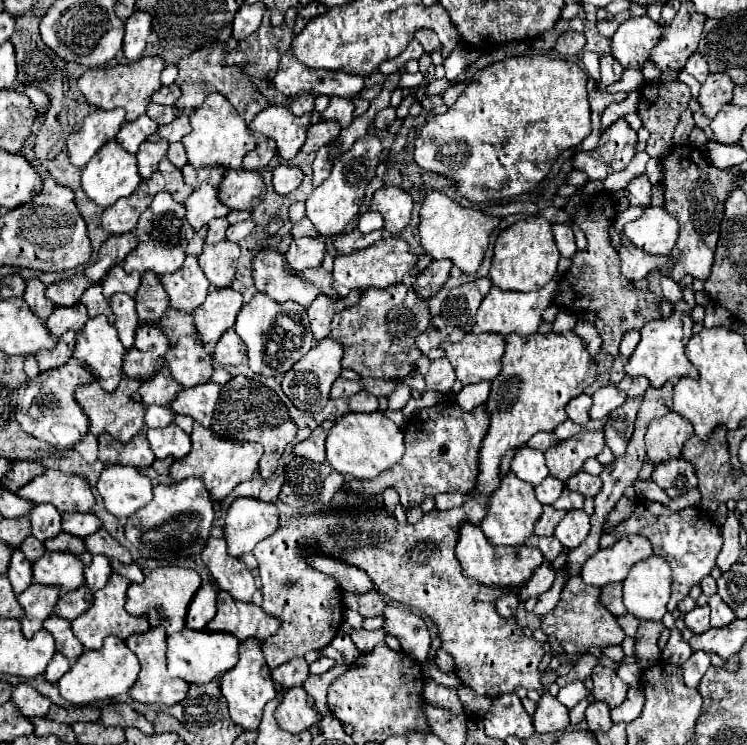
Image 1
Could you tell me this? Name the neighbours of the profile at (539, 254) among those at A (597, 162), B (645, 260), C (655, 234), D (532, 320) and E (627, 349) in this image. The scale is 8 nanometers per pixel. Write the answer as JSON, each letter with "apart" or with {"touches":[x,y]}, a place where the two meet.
{"A":"apart","B":"apart","C":"apart","D":{"touches":[520,291]},"E":"apart"}

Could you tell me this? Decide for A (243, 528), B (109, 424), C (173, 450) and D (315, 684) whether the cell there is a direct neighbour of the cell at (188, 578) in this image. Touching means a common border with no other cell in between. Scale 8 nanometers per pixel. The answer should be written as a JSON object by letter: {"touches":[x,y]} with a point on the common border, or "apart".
{"A":"apart","B":"apart","C":"apart","D":"apart"}

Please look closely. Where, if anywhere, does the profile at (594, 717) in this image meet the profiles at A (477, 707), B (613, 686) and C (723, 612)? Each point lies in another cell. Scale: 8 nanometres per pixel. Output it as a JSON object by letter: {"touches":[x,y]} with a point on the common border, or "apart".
{"A":"apart","B":{"touches":[603,701]},"C":"apart"}

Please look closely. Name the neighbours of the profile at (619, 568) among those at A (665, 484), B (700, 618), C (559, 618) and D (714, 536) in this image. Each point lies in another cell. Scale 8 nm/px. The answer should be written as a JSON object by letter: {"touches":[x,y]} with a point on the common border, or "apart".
{"A":"apart","B":"apart","C":{"touches":[587,583]},"D":{"touches":[640,535]}}

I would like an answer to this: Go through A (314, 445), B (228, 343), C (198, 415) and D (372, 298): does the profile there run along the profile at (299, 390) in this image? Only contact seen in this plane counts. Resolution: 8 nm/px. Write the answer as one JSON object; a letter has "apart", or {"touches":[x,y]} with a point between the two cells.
{"A":"apart","B":"apart","C":"apart","D":{"touches":[342,349]}}

